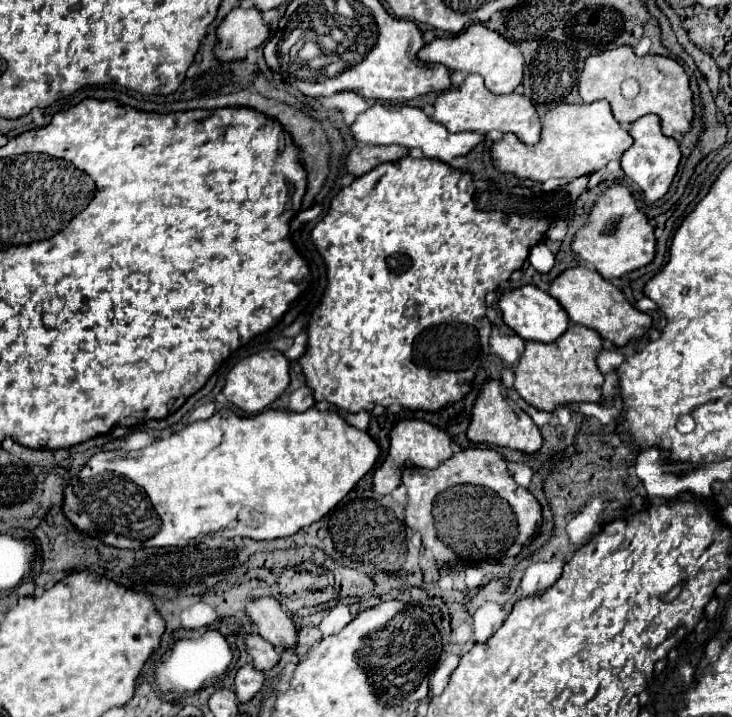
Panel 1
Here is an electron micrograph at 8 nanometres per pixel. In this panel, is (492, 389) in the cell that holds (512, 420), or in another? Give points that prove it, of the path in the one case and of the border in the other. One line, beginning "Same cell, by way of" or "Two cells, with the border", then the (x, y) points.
Same cell, by way of (498, 406)

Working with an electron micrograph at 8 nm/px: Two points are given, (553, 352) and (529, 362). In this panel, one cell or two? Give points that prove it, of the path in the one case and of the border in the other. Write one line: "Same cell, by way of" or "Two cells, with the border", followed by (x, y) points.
Same cell, by way of (530, 363)

